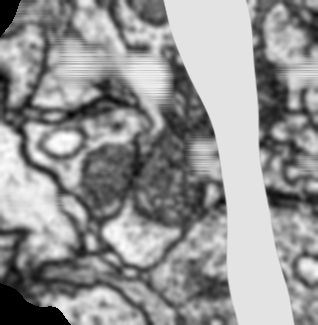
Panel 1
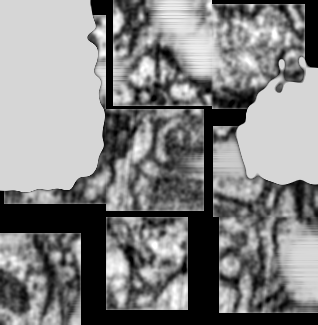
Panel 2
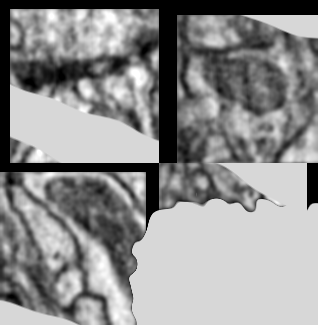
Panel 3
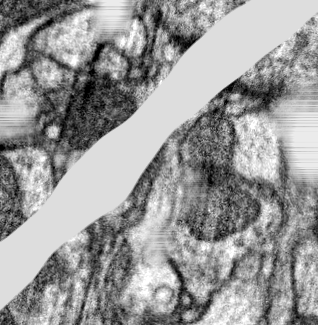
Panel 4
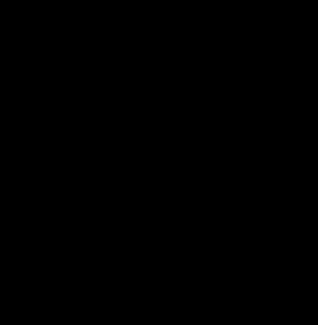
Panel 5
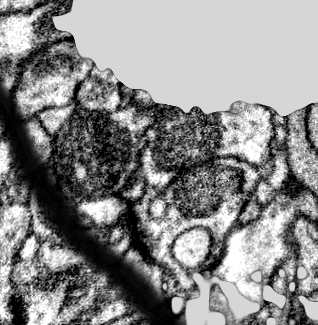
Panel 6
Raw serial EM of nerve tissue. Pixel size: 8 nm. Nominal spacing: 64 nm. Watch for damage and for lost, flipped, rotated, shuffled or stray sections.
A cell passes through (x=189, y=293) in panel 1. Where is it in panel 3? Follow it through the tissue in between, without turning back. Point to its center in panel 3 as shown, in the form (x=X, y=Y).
(x=82, y=25)

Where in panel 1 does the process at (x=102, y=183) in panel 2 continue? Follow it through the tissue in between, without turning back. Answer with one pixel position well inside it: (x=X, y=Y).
(x=146, y=9)

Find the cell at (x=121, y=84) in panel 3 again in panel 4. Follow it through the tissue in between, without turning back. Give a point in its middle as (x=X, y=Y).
(x=100, y=113)

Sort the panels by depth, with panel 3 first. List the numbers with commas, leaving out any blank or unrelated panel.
3, 2, 4, 6, 1

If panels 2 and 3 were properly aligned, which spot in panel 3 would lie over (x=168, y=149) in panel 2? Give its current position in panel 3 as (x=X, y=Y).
(x=272, y=41)

